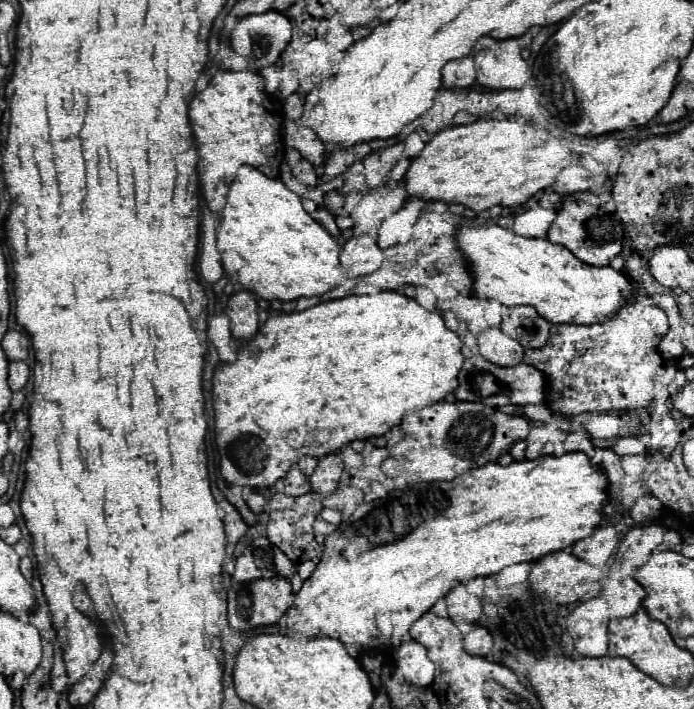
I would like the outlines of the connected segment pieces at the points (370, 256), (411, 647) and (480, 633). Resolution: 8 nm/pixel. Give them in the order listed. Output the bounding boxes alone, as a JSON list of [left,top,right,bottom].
[[341,233,385,277],[399,641,435,687],[463,627,493,657]]

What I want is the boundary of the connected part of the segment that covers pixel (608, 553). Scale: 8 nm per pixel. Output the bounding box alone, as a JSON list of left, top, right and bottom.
[573,525,617,567]

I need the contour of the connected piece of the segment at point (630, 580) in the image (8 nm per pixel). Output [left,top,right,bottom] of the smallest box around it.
[603,577,647,617]

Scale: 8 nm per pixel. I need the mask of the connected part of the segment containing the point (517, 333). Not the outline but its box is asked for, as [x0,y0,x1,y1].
[499,305,549,349]

